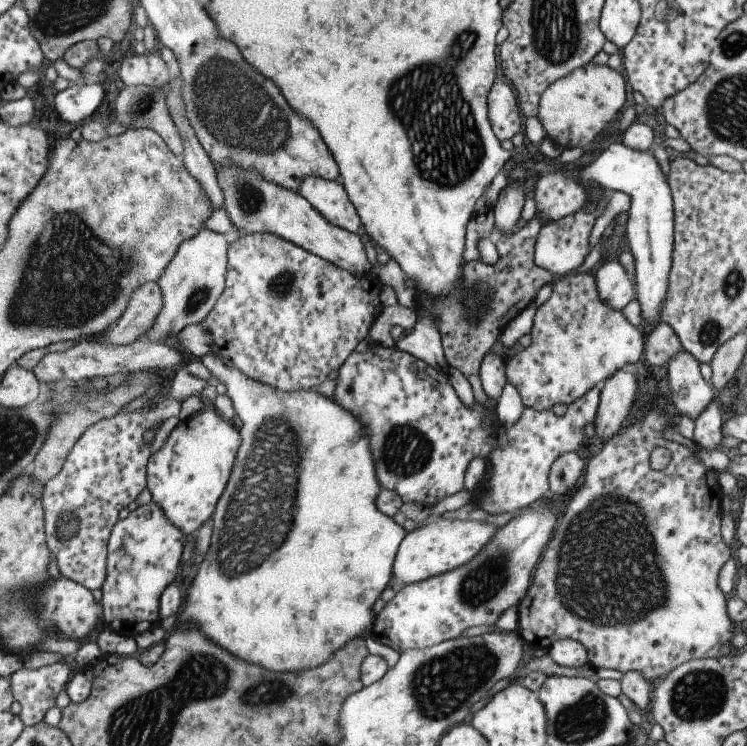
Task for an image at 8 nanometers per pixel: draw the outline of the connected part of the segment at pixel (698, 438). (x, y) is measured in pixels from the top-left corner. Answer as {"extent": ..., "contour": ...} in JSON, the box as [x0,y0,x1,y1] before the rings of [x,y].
{"extent":[692,398,722,452],"contour":[[[711,398],[709,406],[701,414],[696,415],[692,441],[699,448],[703,448],[707,452],[717,450],[722,439],[721,430],[719,430],[721,428],[721,417],[715,398]]]}

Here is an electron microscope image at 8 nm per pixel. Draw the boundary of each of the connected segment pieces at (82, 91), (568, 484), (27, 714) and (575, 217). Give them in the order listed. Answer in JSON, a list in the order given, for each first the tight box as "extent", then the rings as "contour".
[{"extent":[54,82,103,124],"contour":[[[101,82],[96,84],[75,84],[57,92],[54,107],[61,118],[69,124],[79,124],[90,118],[103,100]]]},{"extent":[547,452,583,496],"contour":[[[576,452],[561,454],[549,468],[547,484],[550,493],[557,496],[565,496],[577,487],[576,483],[581,476],[583,459]]]},{"extent":[9,661,71,727],"contour":[[[57,661],[34,670],[21,668],[9,676],[12,697],[21,706],[18,716],[25,727],[42,721],[71,673],[69,664]]]},{"extent":[534,211,594,276],"contour":[[[577,211],[543,225],[538,230],[534,243],[534,263],[557,276],[568,274],[577,268],[590,251],[589,231],[593,226],[594,218],[593,213]]]}]

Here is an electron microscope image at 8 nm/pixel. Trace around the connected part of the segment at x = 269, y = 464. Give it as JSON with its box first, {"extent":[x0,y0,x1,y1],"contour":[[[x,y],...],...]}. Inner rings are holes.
{"extent":[134,352,406,674],"contour":[[[212,352],[199,356],[199,362],[207,368],[211,376],[215,378],[216,383],[221,383],[225,387],[225,395],[231,399],[235,418],[239,418],[239,422],[241,422],[241,428],[238,431],[241,436],[241,444],[239,444],[235,464],[231,469],[225,490],[215,505],[210,542],[203,560],[189,584],[184,610],[175,618],[169,630],[156,625],[151,630],[137,635],[134,638],[136,647],[139,650],[149,648],[158,642],[163,642],[168,634],[175,632],[179,626],[195,624],[199,628],[199,632],[209,637],[215,646],[219,645],[225,652],[229,652],[237,658],[257,662],[267,670],[279,670],[285,674],[291,670],[301,672],[301,670],[315,668],[315,666],[327,662],[327,658],[333,652],[337,652],[339,648],[343,648],[349,640],[353,640],[353,638],[366,639],[371,636],[371,625],[376,617],[372,613],[373,602],[380,598],[381,592],[387,588],[389,580],[391,580],[391,566],[399,543],[403,540],[406,531],[397,525],[391,517],[381,514],[375,508],[375,498],[379,494],[380,486],[377,478],[375,478],[375,466],[373,466],[371,450],[369,450],[369,440],[367,440],[363,424],[351,412],[343,410],[333,398],[321,396],[312,388],[297,390],[297,392],[283,392],[282,390],[275,390],[267,384],[261,384],[261,382],[245,376],[243,372],[237,372],[235,368],[223,364],[222,359]]]}

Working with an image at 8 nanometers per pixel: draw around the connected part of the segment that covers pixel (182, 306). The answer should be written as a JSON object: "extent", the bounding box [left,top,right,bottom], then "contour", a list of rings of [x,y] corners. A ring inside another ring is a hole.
{"extent":[143,228,230,341],"contour":[[[203,228],[193,238],[179,244],[175,256],[169,260],[156,282],[161,290],[163,304],[151,324],[153,328],[143,337],[151,341],[163,341],[169,336],[175,336],[187,325],[196,325],[209,314],[224,287],[226,252],[230,238],[223,233]]]}

